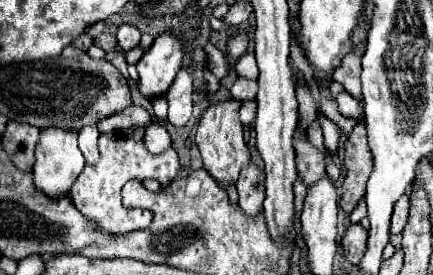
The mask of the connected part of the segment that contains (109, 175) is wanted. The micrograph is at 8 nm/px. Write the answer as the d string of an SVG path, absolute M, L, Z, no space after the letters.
M135 129L101 135L99 153L99 161L95 165L87 165L77 177L69 195L73 205L89 219L95 219L99 227L107 233L131 233L137 229L147 229L151 225L151 213L147 209L125 207L121 203L121 189L131 179L157 179L161 183L173 181L179 171L179 159L175 149L167 149L161 155L153 155L143 145L143 129Z

